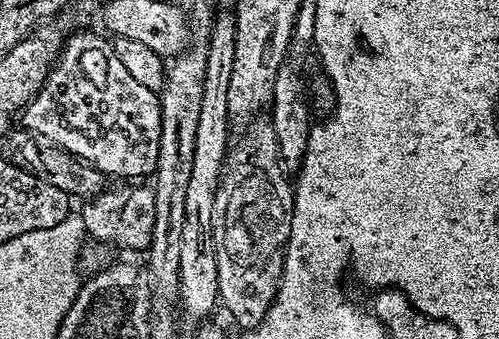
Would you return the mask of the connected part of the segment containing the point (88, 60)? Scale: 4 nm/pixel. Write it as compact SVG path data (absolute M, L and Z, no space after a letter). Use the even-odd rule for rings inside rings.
M73 31L65 39L64 47L60 50L60 59L49 72L48 79L44 81L36 97L22 113L23 127L45 141L65 148L109 177L151 177L155 173L159 156L161 97L142 86L142 82L138 82L130 74L130 70L126 70L126 66L112 49L111 39L103 40L96 32L80 31Z

